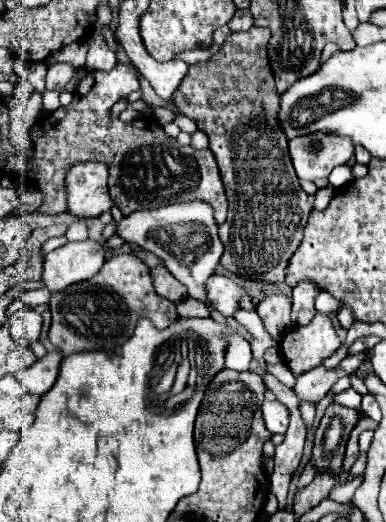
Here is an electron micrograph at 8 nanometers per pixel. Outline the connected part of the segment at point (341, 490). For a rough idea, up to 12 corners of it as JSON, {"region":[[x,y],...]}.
{"region":[[364,474],[349,483],[334,486],[328,498],[350,502],[362,484]]}

